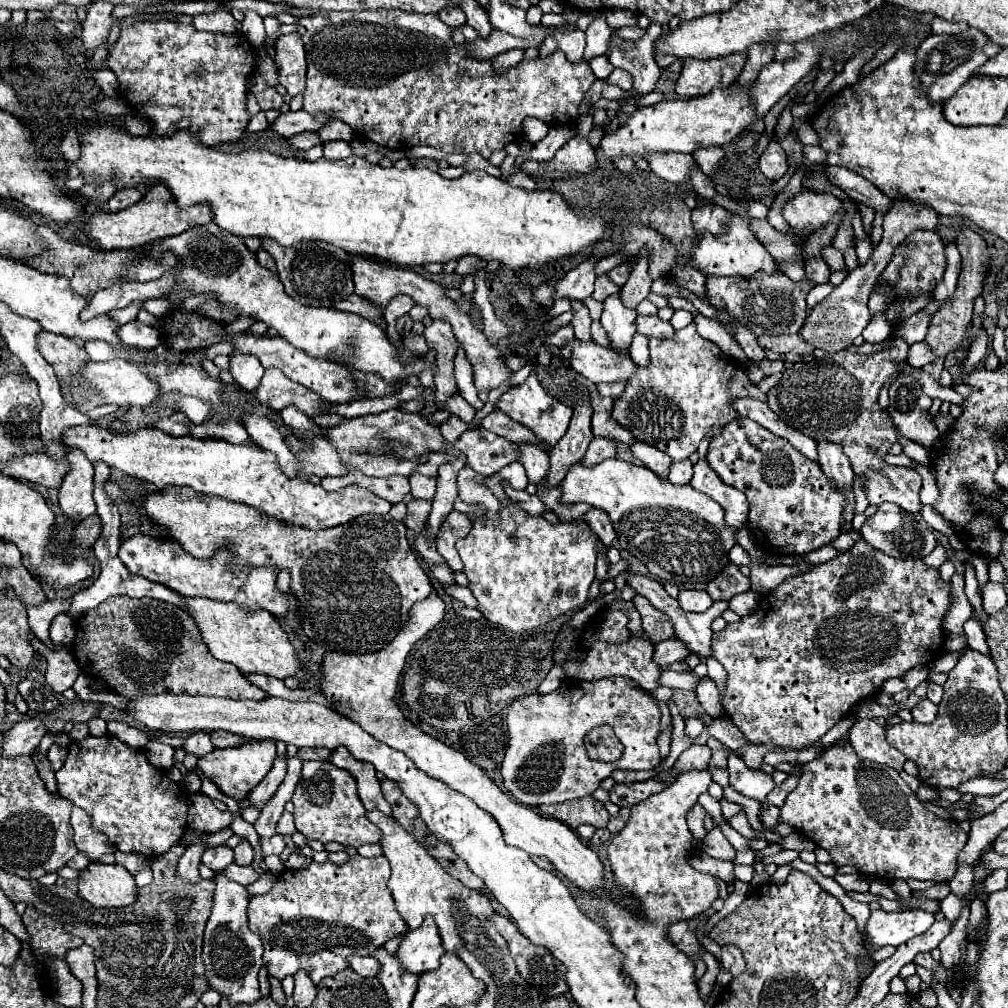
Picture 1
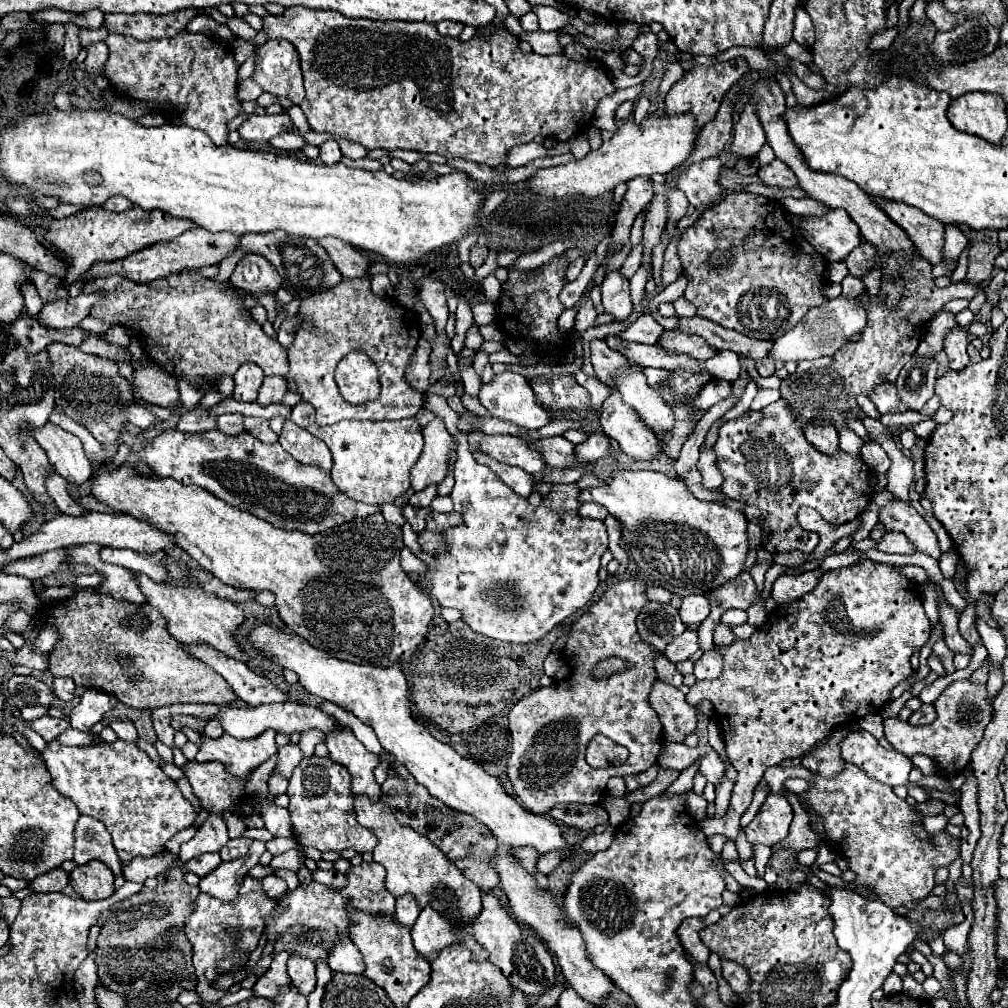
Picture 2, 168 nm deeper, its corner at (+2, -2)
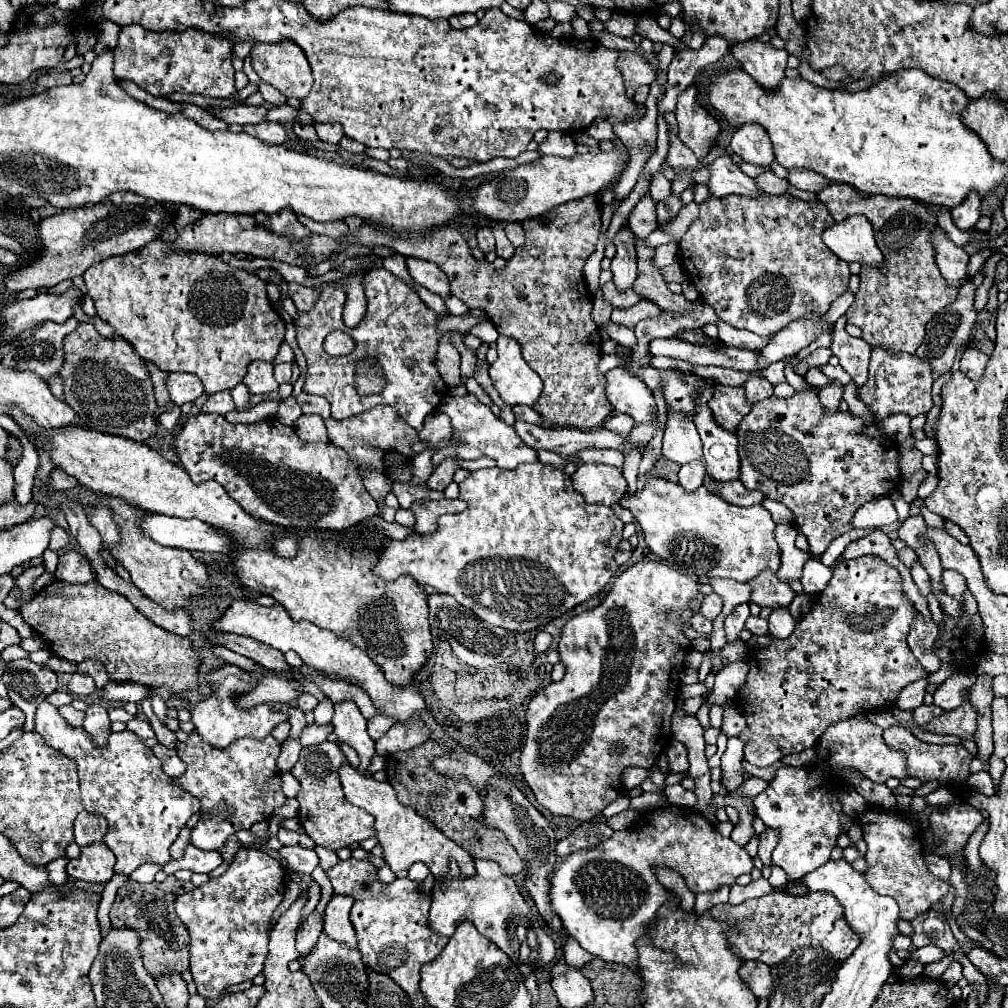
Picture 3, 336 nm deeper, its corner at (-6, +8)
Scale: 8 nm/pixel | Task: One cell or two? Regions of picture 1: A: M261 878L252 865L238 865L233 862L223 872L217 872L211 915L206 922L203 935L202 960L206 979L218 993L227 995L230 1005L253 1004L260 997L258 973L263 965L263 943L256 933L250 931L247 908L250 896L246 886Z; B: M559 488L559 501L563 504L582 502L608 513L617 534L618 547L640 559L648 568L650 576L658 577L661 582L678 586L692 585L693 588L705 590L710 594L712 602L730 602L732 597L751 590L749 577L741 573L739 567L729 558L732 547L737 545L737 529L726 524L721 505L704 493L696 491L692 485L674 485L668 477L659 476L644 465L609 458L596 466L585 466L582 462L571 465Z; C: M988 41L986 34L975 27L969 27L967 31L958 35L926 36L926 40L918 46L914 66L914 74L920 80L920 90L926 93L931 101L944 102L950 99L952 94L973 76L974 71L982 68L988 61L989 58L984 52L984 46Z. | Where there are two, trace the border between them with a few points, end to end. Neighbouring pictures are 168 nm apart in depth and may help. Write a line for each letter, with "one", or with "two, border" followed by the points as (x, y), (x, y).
A: two, border (223, 872), (231, 880), (245, 886)
B: two, border (731, 562), (717, 575), (705, 589)
C: one

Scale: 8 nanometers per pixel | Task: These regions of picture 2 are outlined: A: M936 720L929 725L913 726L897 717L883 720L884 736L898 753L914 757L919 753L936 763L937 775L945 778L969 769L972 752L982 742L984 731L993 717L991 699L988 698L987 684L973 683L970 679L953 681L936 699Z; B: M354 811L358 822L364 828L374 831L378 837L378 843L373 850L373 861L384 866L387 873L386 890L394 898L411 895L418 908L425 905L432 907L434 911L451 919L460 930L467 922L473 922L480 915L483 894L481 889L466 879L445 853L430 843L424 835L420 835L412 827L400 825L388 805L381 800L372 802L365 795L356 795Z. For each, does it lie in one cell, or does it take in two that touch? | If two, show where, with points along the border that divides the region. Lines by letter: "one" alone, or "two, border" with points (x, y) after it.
A: one
B: one

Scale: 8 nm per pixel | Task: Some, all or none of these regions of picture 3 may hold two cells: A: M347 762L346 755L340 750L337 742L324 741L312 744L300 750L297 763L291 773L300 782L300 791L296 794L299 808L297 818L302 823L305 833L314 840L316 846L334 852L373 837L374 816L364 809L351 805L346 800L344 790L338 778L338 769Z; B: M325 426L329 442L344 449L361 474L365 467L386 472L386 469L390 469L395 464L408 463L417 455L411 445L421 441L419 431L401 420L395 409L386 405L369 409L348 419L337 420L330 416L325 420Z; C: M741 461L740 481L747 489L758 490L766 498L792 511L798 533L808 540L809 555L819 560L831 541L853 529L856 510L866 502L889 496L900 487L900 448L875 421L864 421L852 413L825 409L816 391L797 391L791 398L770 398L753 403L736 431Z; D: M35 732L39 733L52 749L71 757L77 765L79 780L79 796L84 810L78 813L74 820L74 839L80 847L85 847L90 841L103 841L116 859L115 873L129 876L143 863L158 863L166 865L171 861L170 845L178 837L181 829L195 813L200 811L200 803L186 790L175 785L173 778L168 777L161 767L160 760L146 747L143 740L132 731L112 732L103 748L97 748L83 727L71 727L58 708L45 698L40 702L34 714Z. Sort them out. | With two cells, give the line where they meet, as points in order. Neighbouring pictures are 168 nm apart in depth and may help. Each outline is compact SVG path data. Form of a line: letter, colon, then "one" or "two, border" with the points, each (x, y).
A: one
B: one
C: one
D: two, border (84, 810), (98, 813), (104, 818), (107, 823), (107, 829), (102, 840)

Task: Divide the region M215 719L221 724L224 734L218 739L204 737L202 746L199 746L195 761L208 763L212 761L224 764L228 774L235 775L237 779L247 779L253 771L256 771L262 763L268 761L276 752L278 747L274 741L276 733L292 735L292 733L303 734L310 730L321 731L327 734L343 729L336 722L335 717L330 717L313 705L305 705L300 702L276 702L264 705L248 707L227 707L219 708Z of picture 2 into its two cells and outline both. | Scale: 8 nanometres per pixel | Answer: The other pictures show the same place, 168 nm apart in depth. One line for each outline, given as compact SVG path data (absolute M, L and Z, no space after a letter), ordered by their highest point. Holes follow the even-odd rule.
M291 701L268 703L258 706L248 705L248 707L223 706L215 714L215 719L221 724L224 734L241 740L259 738L267 730L273 730L275 733L283 733L284 735L292 735L292 733L303 734L310 730L317 730L321 731L321 734L327 734L343 729L336 722L335 717L330 717L330 715L324 713L319 706L315 707Z
M267 730L259 738L247 740L232 738L227 734L221 734L218 739L204 737L195 761L220 762L228 774L246 780L262 763L278 752L275 735L275 731Z

